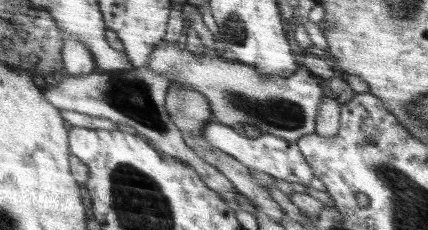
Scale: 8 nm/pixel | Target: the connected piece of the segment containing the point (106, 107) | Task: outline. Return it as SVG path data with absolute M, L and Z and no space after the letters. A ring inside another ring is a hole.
M146 66L115 72L98 71L97 68L83 75L68 75L63 72L57 78L57 86L47 85L47 89L41 91L61 111L78 111L91 117L103 117L133 127L139 136L152 142L159 152L173 155L189 164L208 189L216 191L229 207L237 209L237 189L216 167L203 161L190 147L187 147L182 131L171 121L164 106L170 81L170 75L149 71Z

